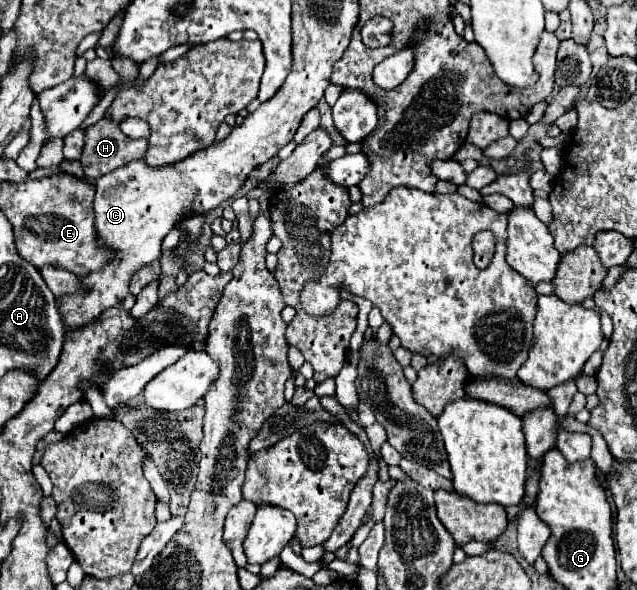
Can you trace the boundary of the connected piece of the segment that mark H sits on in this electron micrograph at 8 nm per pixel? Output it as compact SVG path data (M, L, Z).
M105 115L101 121L87 127L85 147L81 155L83 173L95 181L117 167L123 167L135 159L143 159L145 151L147 139L125 137L119 129L119 123L113 123L111 117Z

